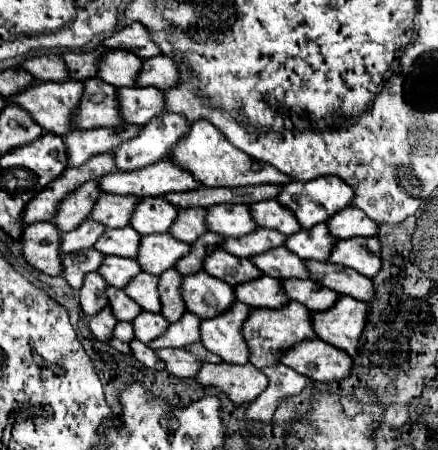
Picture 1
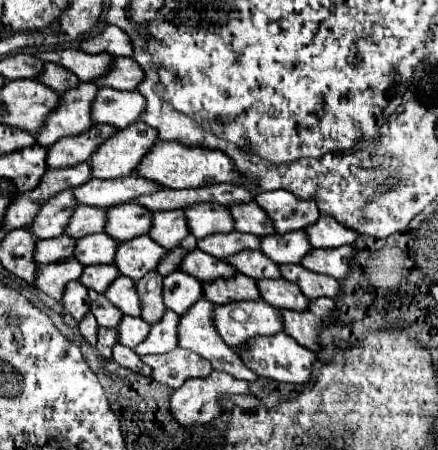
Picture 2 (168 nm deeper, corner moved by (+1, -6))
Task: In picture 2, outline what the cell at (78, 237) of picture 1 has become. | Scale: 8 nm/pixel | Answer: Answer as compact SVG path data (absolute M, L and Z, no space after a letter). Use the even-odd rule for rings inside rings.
M66 234L58 236L58 238L50 238L50 240L38 240L34 258L36 258L36 262L40 266L52 264L52 262L60 262L60 260L72 256L74 246L76 246L76 240L66 236Z

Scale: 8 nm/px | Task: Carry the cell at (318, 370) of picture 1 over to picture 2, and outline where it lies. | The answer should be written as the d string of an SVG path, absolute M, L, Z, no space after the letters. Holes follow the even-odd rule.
M276 334L276 338L252 338L252 342L248 342L248 350L236 350L236 354L240 354L246 366L254 370L254 374L290 384L306 384L316 360L312 350L294 342L288 334Z

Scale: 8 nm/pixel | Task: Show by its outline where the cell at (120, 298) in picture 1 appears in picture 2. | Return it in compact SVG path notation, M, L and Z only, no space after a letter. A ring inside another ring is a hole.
M88 290L88 304L90 304L90 312L96 316L98 326L116 328L116 324L122 318L122 312L114 304L110 304L104 294Z

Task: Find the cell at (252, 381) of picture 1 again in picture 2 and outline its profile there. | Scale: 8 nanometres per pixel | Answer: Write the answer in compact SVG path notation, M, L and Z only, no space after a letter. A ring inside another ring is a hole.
M212 372L206 378L190 378L170 398L170 410L180 426L208 424L220 416L218 398L224 394L248 394L250 384L226 372Z

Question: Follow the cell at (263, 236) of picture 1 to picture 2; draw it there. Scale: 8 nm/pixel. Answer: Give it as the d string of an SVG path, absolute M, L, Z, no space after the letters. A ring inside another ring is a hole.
M232 232L232 234L212 234L208 238L202 238L196 242L200 250L214 258L228 258L242 250L256 250L260 248L260 238L254 234L244 232Z

